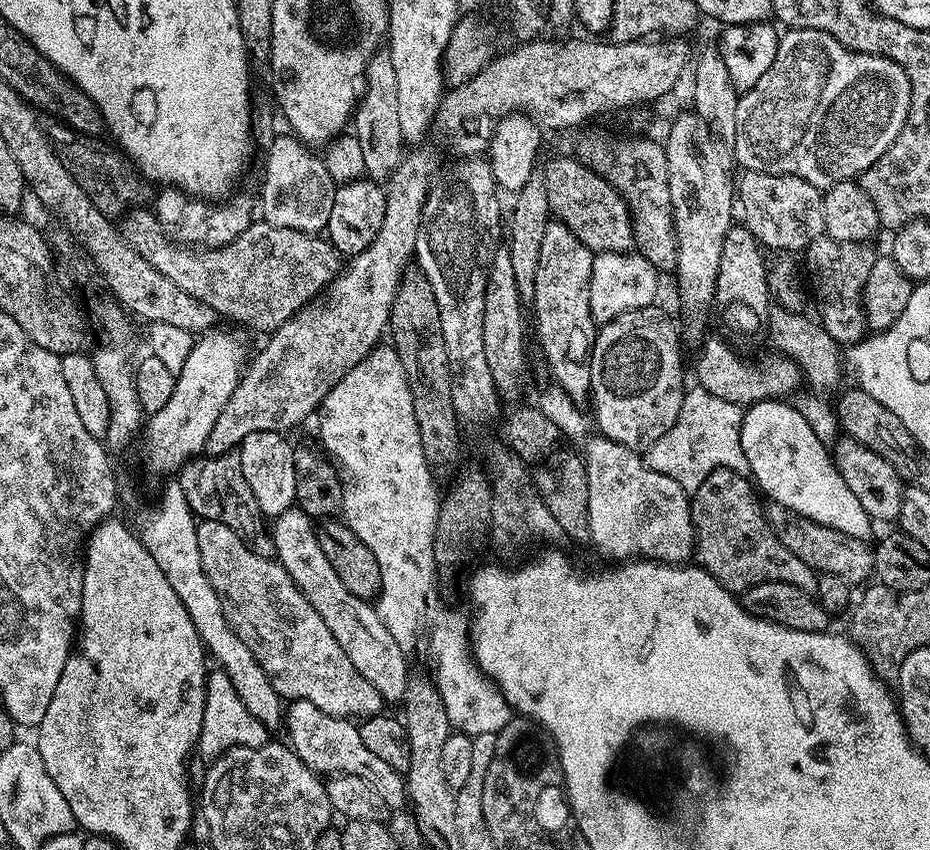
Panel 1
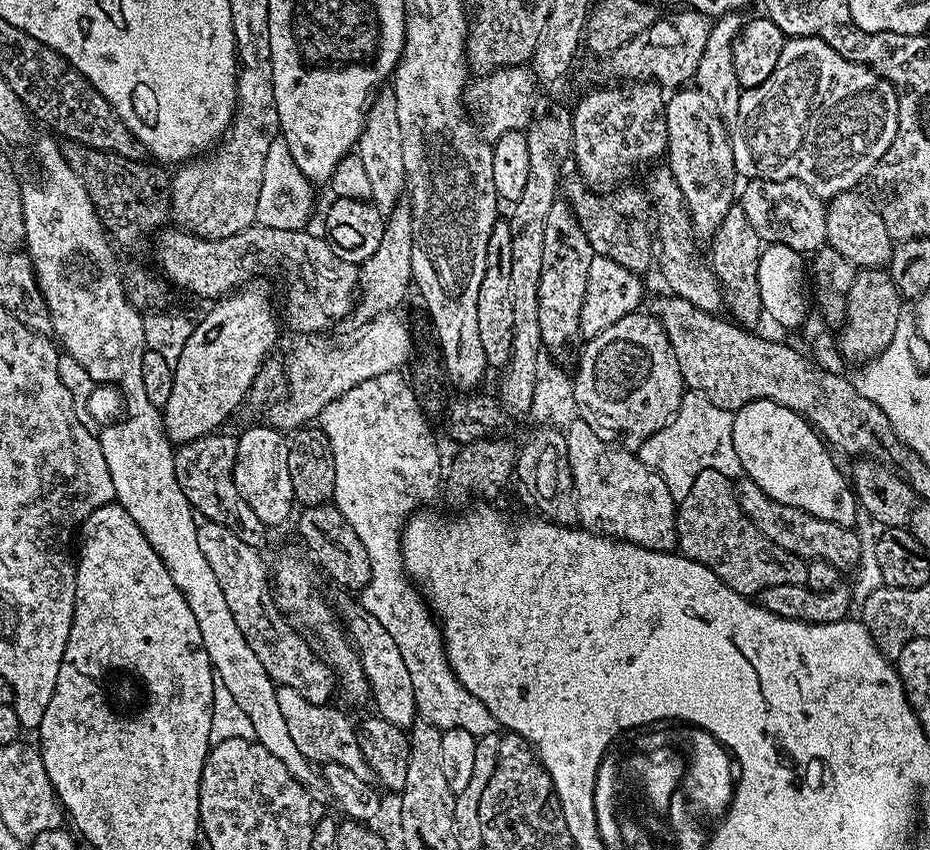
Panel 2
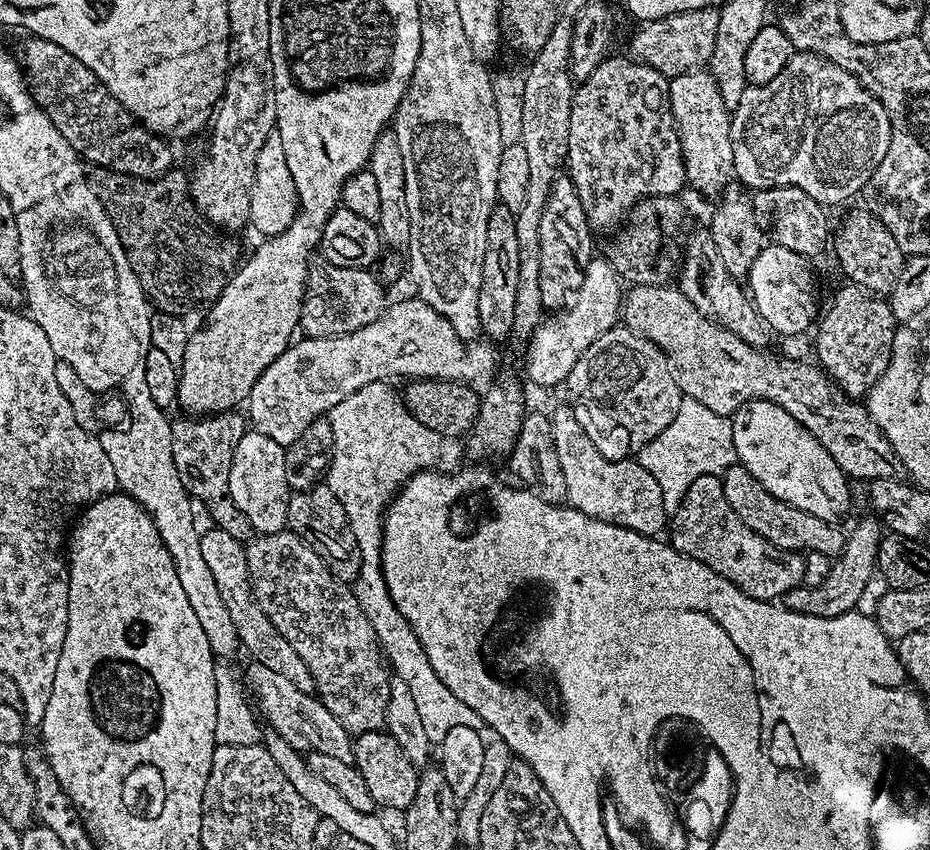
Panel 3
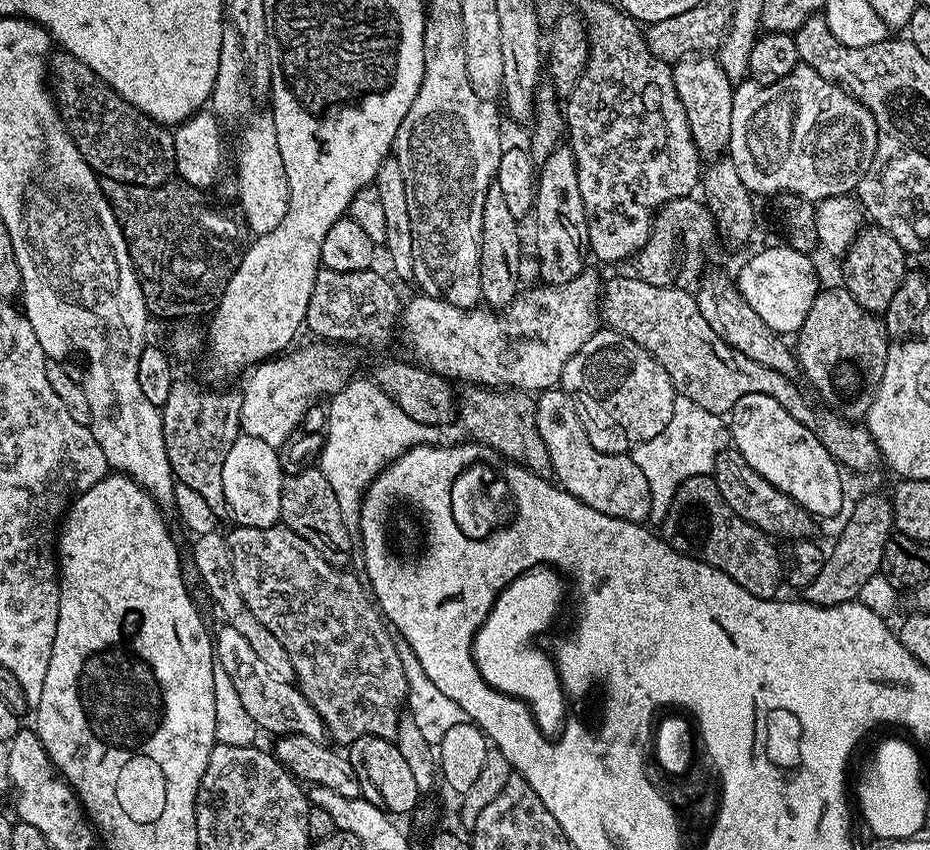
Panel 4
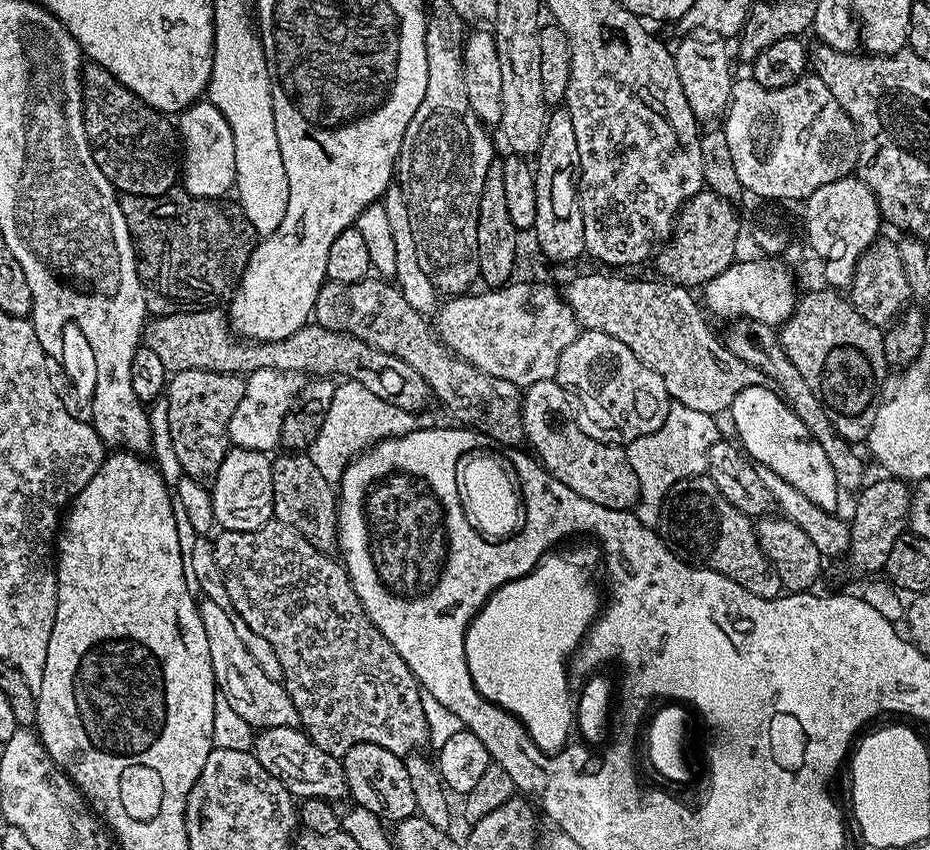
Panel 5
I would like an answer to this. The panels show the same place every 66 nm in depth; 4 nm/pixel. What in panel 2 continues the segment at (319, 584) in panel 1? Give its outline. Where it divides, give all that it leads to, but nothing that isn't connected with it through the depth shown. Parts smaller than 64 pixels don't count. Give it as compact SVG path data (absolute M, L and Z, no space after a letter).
M355 599L344 600L338 604L338 612L345 626L346 634L360 656L373 705L377 705L375 708L377 715L386 718L388 722L393 722L399 728L411 729L418 719L414 687L392 635L380 626L378 620L367 615L365 609Z

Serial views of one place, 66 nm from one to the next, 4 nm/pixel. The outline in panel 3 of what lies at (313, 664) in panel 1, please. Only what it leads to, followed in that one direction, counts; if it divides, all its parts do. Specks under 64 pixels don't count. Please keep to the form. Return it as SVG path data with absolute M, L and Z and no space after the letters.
M217 527L202 534L200 540L202 555L207 565L210 566L211 573L214 574L214 581L218 584L218 591L222 594L226 608L230 610L240 643L245 649L248 647L248 652L252 655L251 659L255 663L274 670L274 674L283 674L293 686L298 686L298 690L312 692L316 683L306 662L302 662L302 658L298 658L294 646L290 646L290 642L286 642L286 638L282 638L282 634L278 634L278 630L272 625L270 618L266 618L266 614L257 604L256 597L252 595L252 579L248 576L245 545L241 541L235 540L230 534L226 534L226 530Z

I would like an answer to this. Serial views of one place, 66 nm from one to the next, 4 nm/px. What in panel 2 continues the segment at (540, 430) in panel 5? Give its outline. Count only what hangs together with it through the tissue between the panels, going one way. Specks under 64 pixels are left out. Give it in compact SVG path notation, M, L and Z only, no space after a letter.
M587 419L572 421L566 427L564 436L579 523L589 532L599 532L602 536L611 536L613 540L625 540L659 552L673 551L678 544L678 501L672 497L662 477L641 462L635 451L627 447L608 448L603 440L605 437Z

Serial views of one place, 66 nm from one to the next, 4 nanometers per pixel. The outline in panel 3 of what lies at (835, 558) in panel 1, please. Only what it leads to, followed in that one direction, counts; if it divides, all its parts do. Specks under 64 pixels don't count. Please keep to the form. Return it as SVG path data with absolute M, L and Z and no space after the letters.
M740 463L729 466L720 476L722 490L726 494L726 502L734 509L734 514L754 530L766 542L778 546L787 552L801 554L817 552L833 558L840 555L846 539L845 529L840 529L833 521L814 518L814 514L806 514L806 510L798 510L798 506L790 506L790 502L782 502L782 498L774 498L750 470L746 470Z

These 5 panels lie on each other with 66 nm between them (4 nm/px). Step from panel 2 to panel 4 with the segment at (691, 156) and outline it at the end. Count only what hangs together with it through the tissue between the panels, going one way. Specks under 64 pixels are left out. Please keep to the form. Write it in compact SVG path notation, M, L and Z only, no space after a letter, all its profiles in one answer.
M693 54L672 64L674 90L686 110L686 122L696 143L696 149L704 158L719 158L728 151L730 142L730 114L734 82L726 78L726 70L712 54Z

